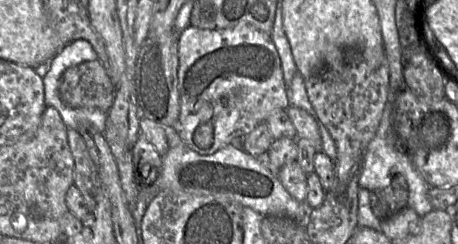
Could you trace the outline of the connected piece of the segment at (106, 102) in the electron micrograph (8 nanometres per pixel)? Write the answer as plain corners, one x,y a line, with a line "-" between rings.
98,59
66,69
59,80
58,94
69,108
96,108
108,113
114,103
115,88

